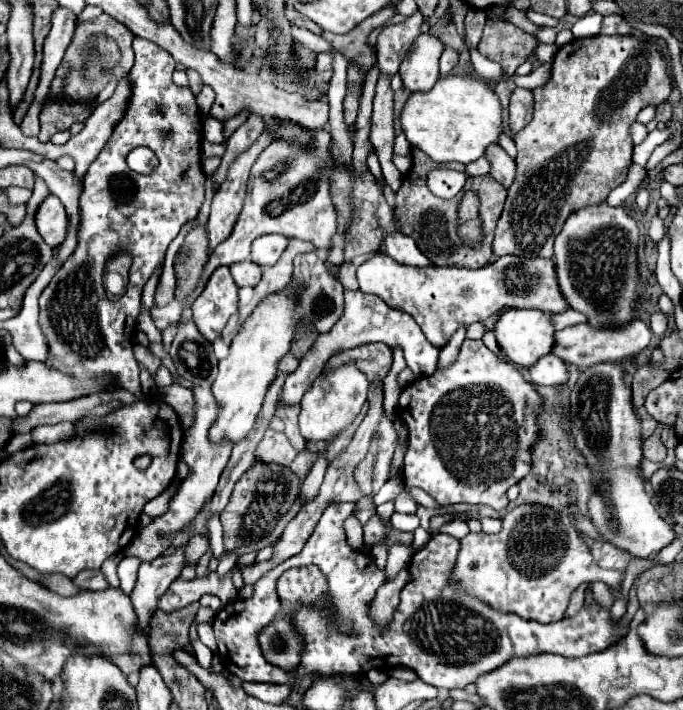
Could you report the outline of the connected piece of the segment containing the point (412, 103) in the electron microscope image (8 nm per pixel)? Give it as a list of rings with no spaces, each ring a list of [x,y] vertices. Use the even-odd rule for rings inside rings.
[[[451,74],[439,78],[429,92],[415,92],[407,100],[401,126],[409,144],[421,148],[435,162],[469,164],[485,156],[491,144],[499,142],[503,134],[503,108],[493,88],[479,76]]]

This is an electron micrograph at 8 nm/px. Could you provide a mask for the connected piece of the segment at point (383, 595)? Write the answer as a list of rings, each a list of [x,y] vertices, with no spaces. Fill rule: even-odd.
[[[403,568],[395,578],[391,578],[389,582],[385,582],[379,592],[375,602],[371,604],[371,616],[377,624],[385,626],[391,622],[395,606],[399,606],[399,594],[403,590],[403,586],[411,580],[411,572],[407,568]]]

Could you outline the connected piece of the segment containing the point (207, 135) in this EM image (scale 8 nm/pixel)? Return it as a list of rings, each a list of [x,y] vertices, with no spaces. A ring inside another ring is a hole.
[[[207,118],[203,122],[203,138],[214,144],[225,144],[225,134],[223,134],[223,122],[217,118]]]

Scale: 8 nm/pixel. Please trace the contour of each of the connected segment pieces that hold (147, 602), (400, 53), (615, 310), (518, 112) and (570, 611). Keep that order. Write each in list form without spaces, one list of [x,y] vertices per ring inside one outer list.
[[[185,546],[175,548],[171,556],[159,558],[159,562],[143,562],[139,578],[131,594],[131,602],[139,616],[139,628],[145,630],[149,624],[151,610],[157,608],[159,598],[165,594],[169,584],[181,576],[185,568]]]
[[[421,12],[409,16],[405,22],[385,26],[377,38],[377,66],[379,74],[397,74],[413,40],[419,36],[423,24]]]
[[[607,202],[587,206],[567,218],[555,240],[555,262],[559,288],[577,312],[583,312],[593,326],[621,326],[633,320],[631,306],[637,300],[637,244],[639,230],[629,210],[611,208]]]
[[[515,88],[509,104],[509,124],[513,134],[531,122],[533,116],[533,92],[527,88]]]
[[[581,584],[575,592],[573,592],[570,600],[570,604],[565,612],[565,618],[575,616],[579,610],[583,607],[584,604],[584,594],[587,589],[587,584]]]

